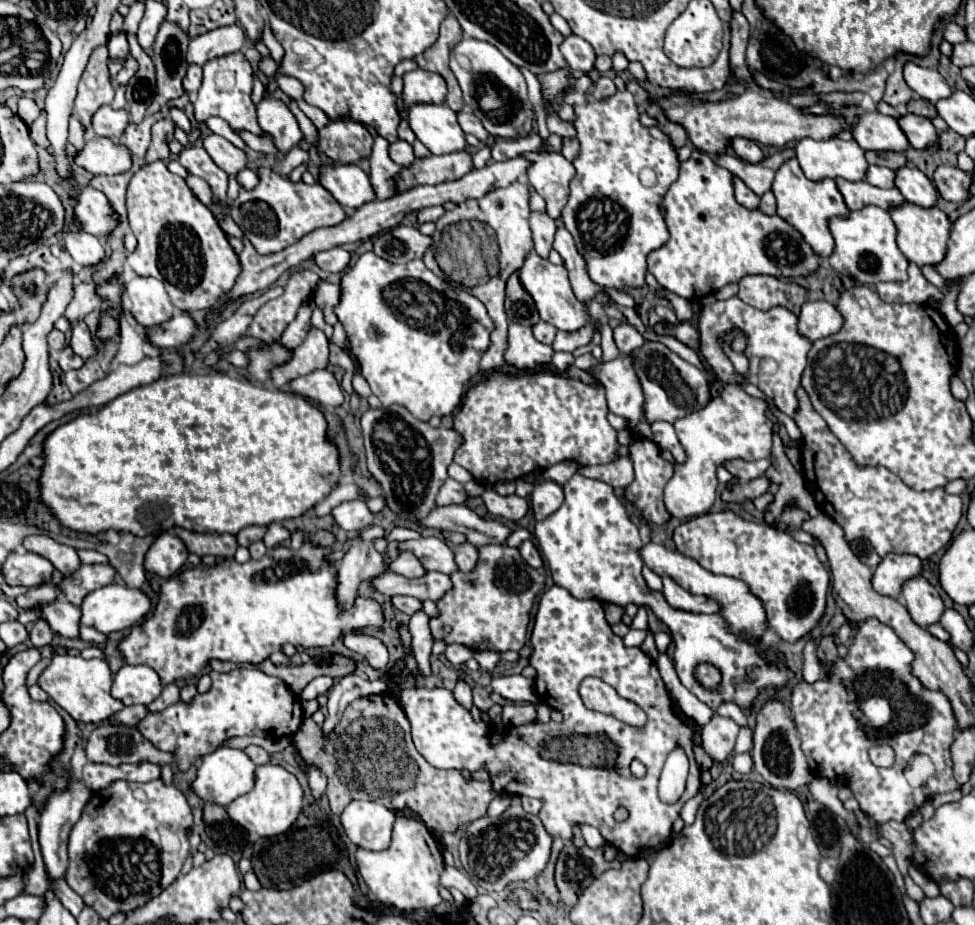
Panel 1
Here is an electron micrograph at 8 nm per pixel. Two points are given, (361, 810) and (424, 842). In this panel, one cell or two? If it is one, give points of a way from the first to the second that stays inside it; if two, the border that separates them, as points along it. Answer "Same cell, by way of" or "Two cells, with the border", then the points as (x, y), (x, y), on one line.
Two cells, with the border (358, 848), (363, 847), (370, 851), (381, 851), (388, 848), (391, 843), (391, 832), (396, 820), (396, 813)

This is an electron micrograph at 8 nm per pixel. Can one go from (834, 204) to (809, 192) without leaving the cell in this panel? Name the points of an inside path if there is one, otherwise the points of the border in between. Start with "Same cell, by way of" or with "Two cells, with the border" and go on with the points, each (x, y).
Same cell, by way of (821, 211)

